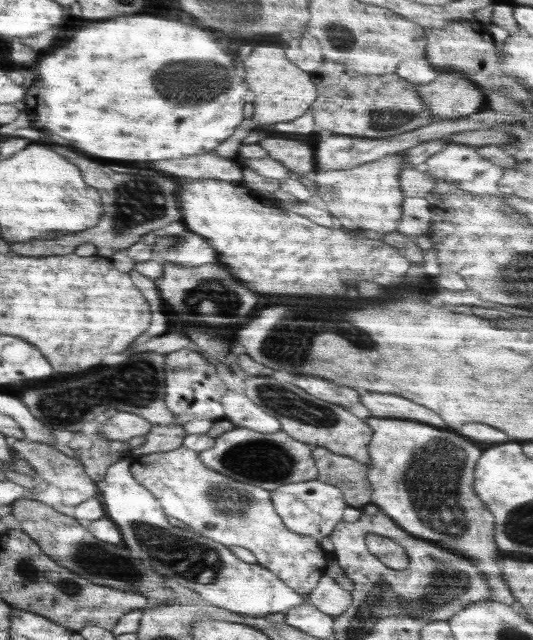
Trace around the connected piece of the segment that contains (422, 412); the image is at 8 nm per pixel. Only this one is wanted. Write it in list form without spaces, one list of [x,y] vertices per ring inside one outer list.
[[[364,392],[364,394],[360,394],[359,401],[368,408],[372,417],[406,418],[426,422],[426,424],[434,424],[438,428],[446,428],[446,424],[442,424],[442,418],[436,412],[430,412],[428,408],[422,408],[420,404],[414,404],[412,400],[406,400],[402,396]]]

